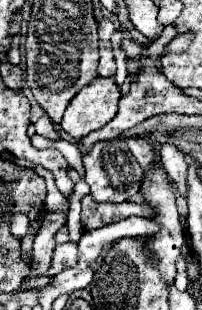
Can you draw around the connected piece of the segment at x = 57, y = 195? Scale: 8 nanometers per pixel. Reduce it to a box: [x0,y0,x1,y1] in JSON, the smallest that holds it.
[18,159,70,213]

